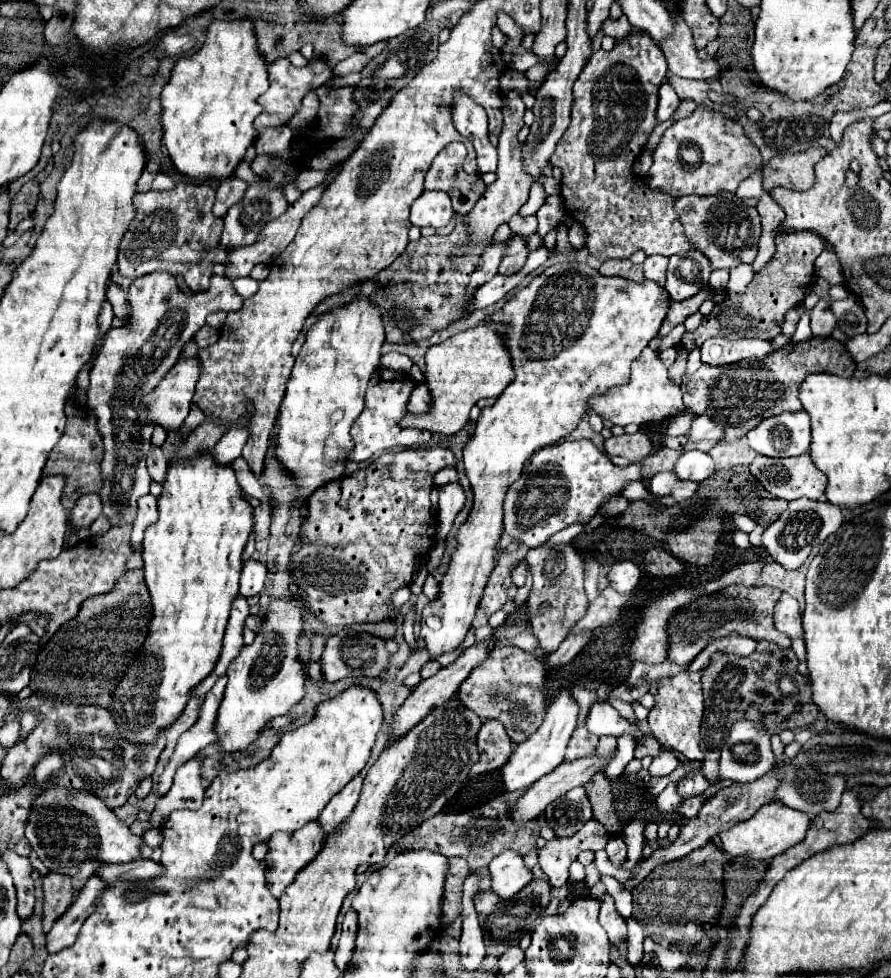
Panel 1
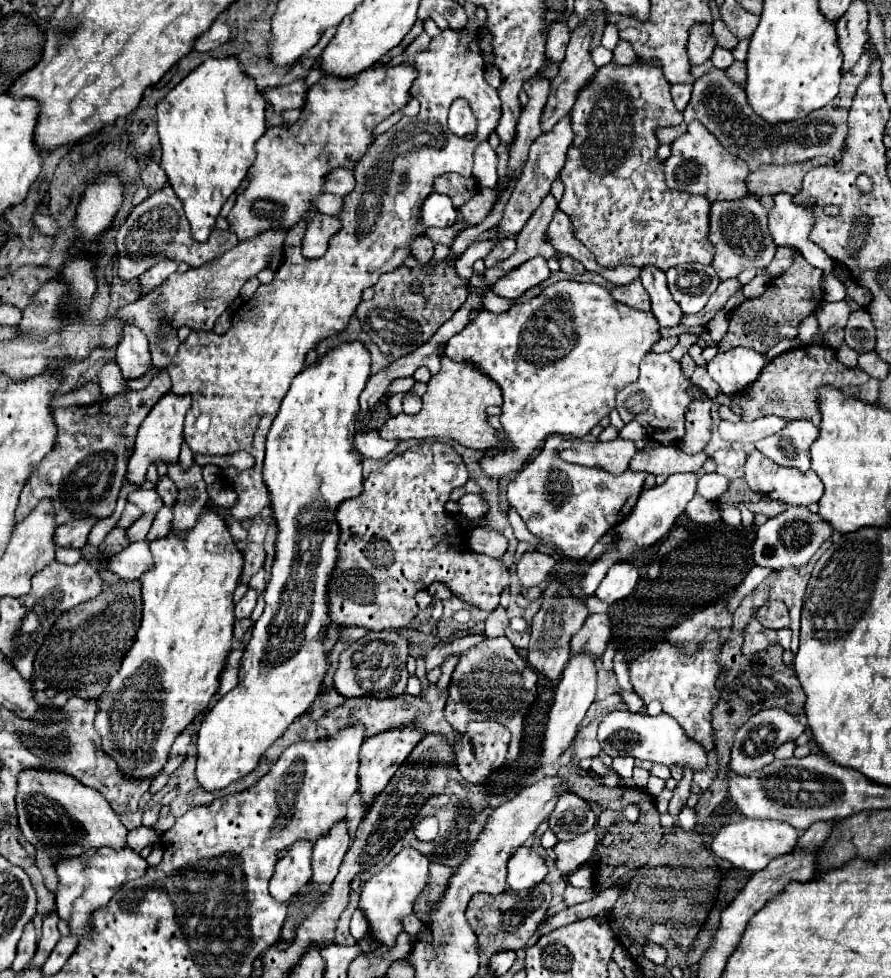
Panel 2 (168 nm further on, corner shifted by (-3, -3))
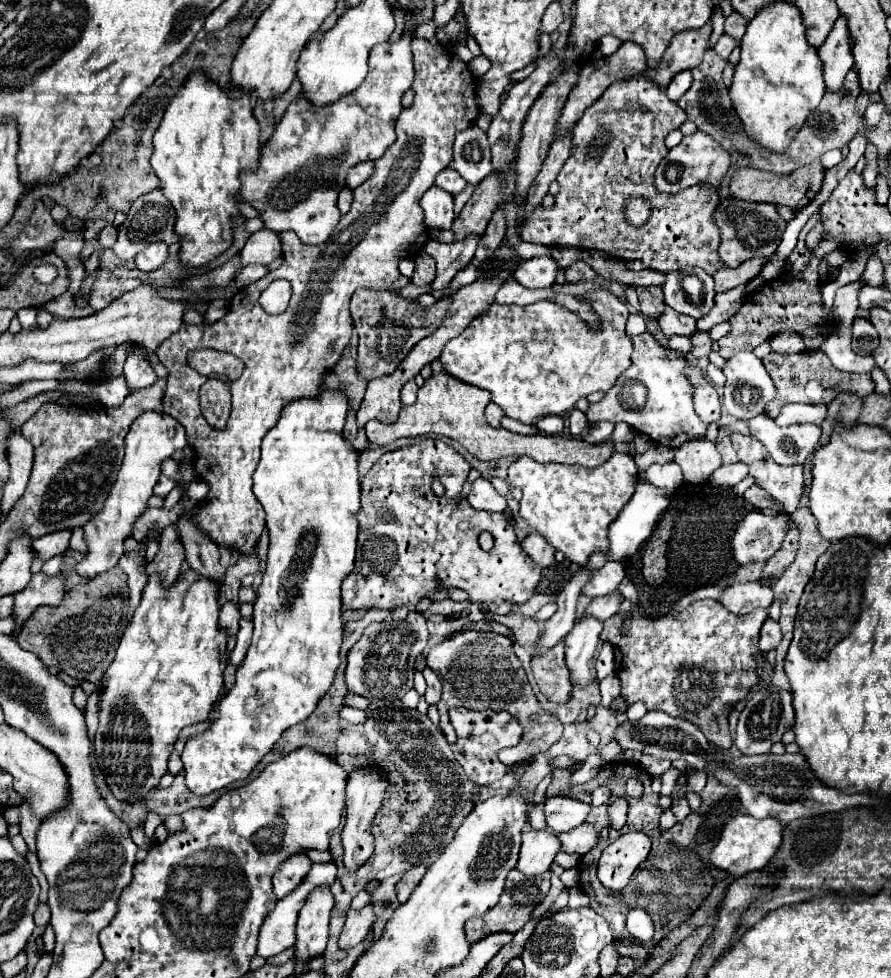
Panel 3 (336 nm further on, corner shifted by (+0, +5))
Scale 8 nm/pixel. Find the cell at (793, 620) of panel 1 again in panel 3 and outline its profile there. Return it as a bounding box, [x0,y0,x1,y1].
[719,582,773,614]

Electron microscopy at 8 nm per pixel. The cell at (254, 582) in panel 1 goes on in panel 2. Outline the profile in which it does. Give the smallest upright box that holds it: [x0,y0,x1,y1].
[234,590,258,620]

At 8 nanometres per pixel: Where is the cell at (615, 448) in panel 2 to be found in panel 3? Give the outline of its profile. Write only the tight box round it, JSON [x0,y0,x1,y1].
[365,358,615,468]

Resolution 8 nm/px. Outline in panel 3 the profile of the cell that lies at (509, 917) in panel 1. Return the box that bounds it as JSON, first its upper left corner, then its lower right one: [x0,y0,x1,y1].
[465,870,549,944]

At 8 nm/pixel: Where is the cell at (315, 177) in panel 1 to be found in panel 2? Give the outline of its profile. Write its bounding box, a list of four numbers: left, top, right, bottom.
[324,168,356,196]

